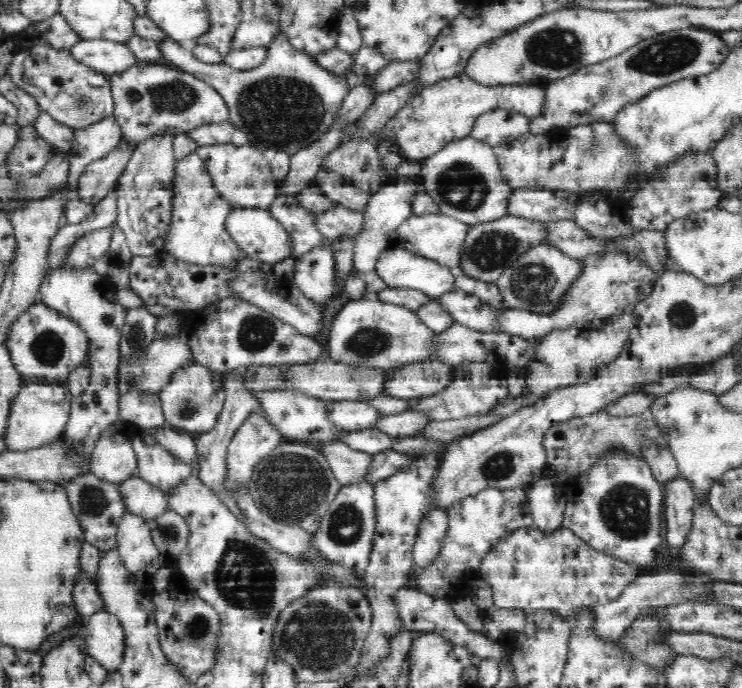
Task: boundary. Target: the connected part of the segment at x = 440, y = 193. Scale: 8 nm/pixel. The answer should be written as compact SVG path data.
M472 136L463 140L448 144L444 150L440 150L439 154L424 162L421 166L421 174L419 175L420 183L435 203L438 203L442 214L460 220L472 226L482 226L482 224L490 224L490 222L498 222L502 218L508 218L510 214L510 203L512 203L515 190L509 186L500 172L497 165L495 154L492 146L480 142Z

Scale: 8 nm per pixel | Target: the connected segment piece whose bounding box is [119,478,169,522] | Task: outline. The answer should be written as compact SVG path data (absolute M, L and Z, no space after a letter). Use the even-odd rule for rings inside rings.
M132 478L119 488L128 501L127 510L144 517L149 522L169 508L165 494L140 478Z

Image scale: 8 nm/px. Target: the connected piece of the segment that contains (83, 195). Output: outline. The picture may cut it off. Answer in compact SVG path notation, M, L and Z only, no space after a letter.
M122 138L112 152L90 164L80 180L78 198L98 204L114 193L116 188L119 188L118 182L130 164L134 150L135 146Z

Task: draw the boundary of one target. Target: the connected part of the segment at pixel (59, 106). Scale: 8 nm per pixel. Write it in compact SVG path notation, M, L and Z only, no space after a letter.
M34 45L32 48L20 51L14 58L13 81L18 90L27 93L38 101L41 110L52 119L65 125L69 131L85 130L108 118L115 116L115 102L112 95L110 79L92 71L81 64L68 50L55 50L47 45Z

